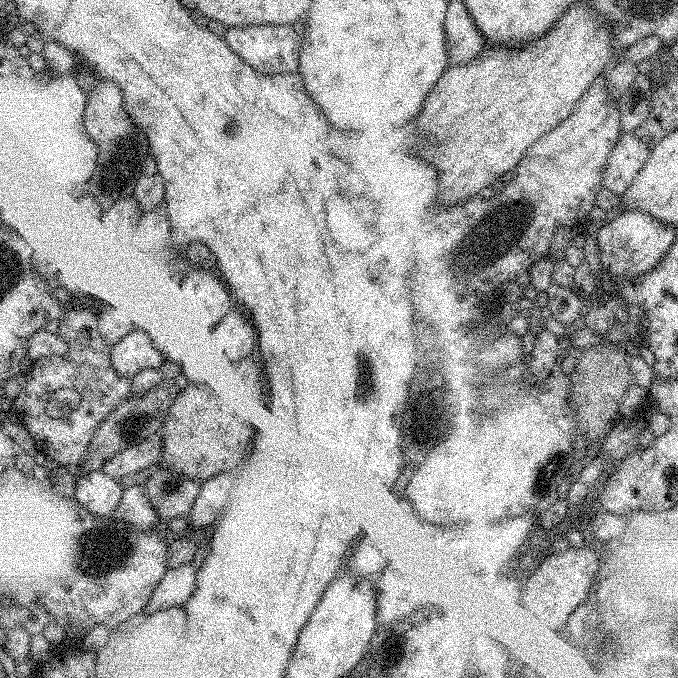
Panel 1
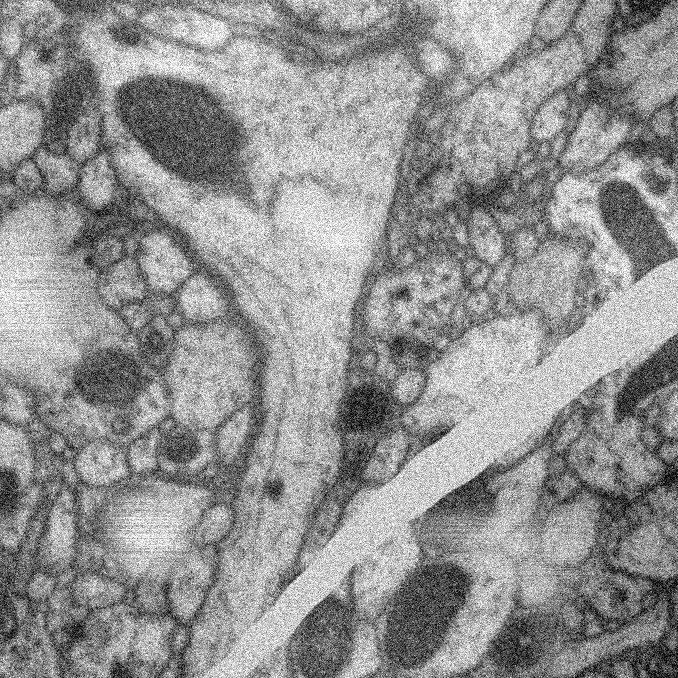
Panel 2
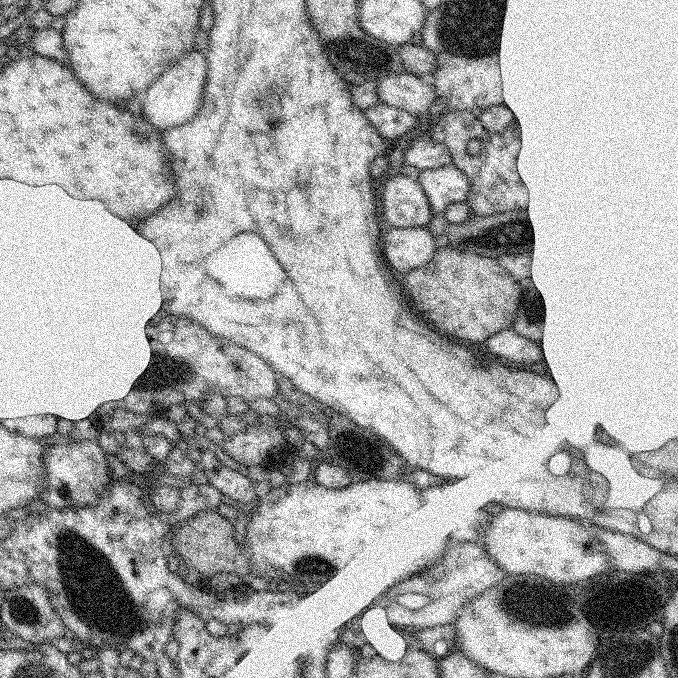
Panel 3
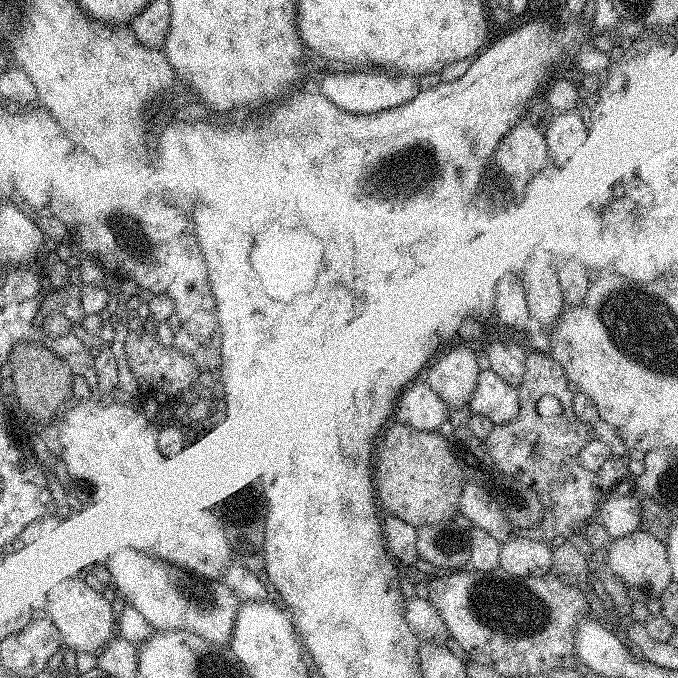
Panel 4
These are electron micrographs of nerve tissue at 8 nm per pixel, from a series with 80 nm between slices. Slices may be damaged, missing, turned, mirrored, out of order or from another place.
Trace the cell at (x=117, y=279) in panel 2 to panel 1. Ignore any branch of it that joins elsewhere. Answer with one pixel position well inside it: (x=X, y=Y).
(x=135, y=353)

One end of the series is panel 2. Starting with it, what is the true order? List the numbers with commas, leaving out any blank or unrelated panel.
2, 4, 3, 1

